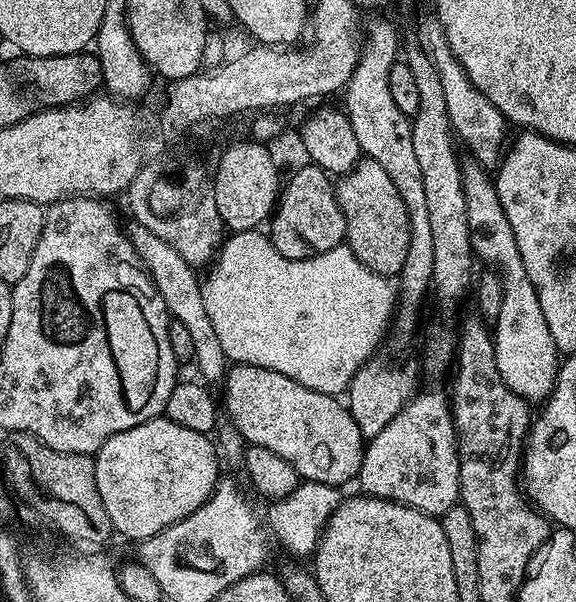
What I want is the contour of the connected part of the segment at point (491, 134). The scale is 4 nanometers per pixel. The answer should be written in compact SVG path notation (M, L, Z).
M438 37L429 47L428 52L433 59L434 66L440 73L440 83L443 84L444 101L447 104L450 125L455 136L468 147L473 160L478 161L487 169L495 168L502 158L507 140L506 129L508 123L495 104L492 103L470 79L459 60L452 55L445 38Z

